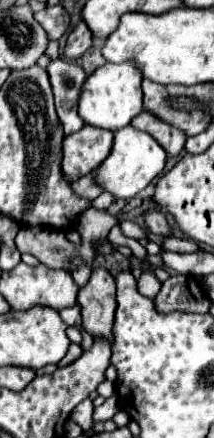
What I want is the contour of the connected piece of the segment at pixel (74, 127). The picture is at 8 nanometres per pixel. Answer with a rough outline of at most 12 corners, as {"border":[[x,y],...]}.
{"border":[[54,59],[48,75],[64,133],[76,133],[78,95],[86,73],[74,63]]}

